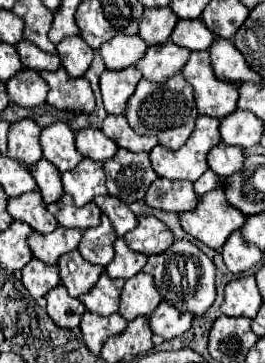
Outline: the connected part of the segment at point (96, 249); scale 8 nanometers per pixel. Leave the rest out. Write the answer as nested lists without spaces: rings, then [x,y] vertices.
[[[101,215],[101,223],[97,227],[91,227],[83,233],[79,243],[79,253],[85,261],[93,265],[109,265],[113,257],[113,241],[117,239],[109,219]]]

